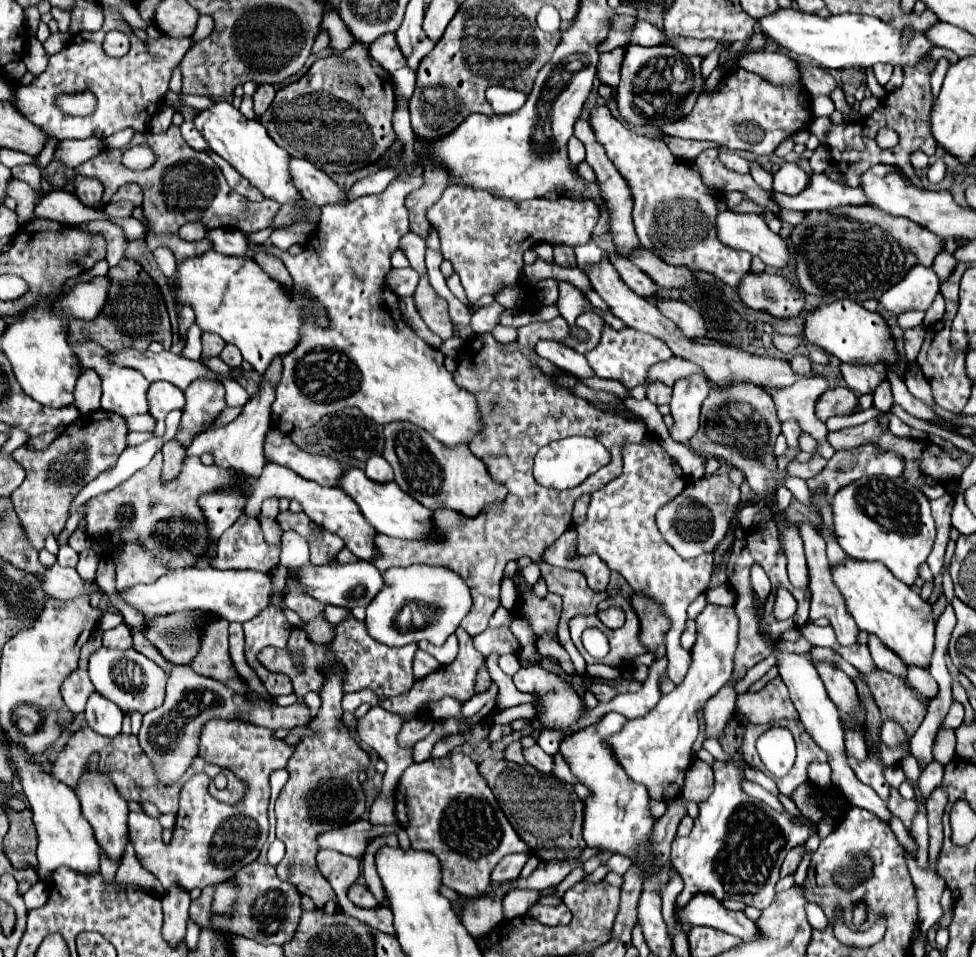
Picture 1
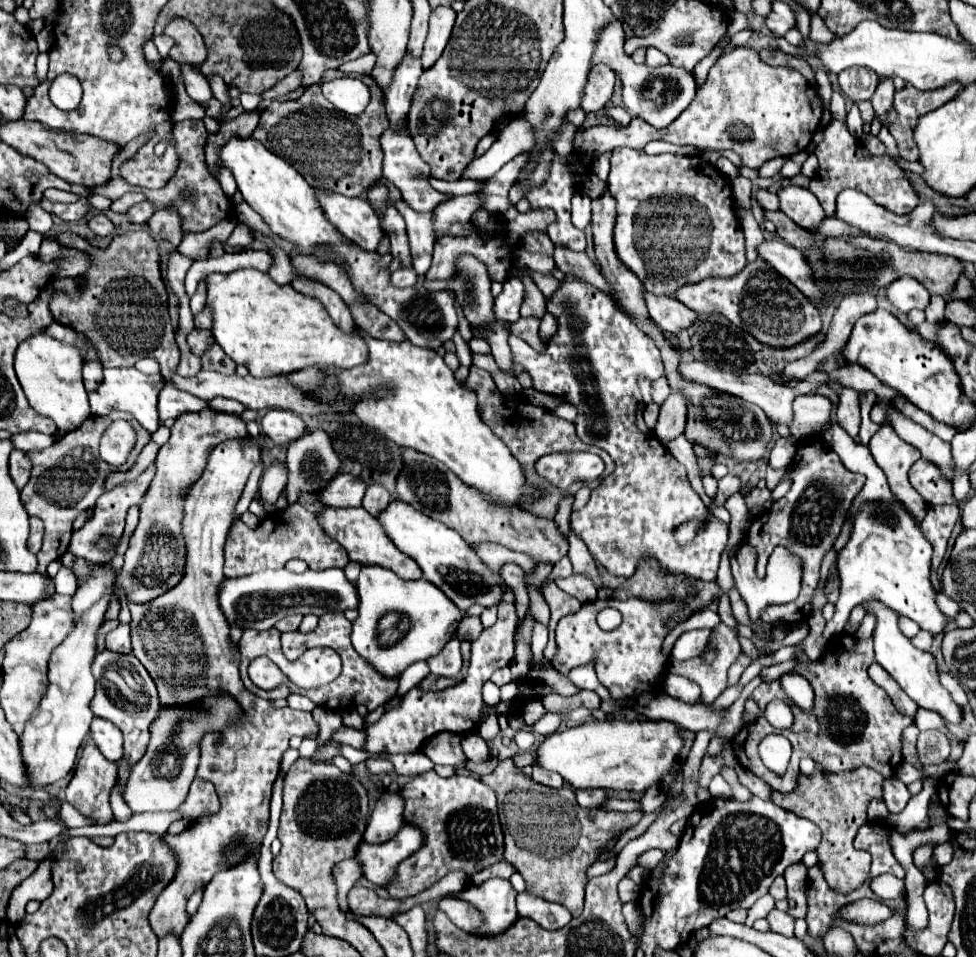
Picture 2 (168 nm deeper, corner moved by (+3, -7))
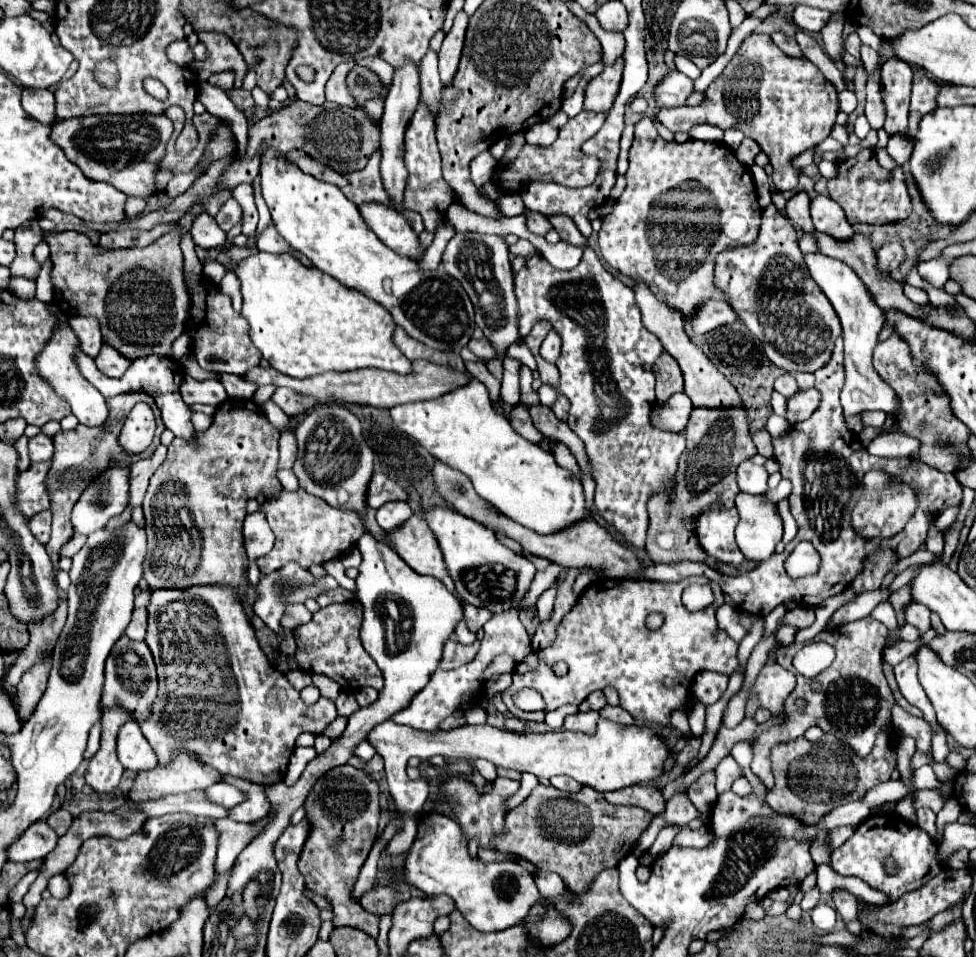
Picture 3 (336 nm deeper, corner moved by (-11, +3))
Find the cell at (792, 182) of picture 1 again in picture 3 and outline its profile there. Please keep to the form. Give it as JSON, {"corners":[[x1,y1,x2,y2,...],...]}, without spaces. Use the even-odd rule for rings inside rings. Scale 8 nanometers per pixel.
{"corners":[[814,197,812,199,812,221,820,233,830,235,836,241,850,241,854,237,852,225,846,221,844,211,830,197]]}

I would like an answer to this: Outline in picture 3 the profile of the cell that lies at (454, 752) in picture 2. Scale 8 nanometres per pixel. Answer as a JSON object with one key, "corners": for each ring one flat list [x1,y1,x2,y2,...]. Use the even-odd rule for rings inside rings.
{"corners":[[476,759,476,771,486,779,486,781,494,781,496,779,496,769,490,761,484,759]]}

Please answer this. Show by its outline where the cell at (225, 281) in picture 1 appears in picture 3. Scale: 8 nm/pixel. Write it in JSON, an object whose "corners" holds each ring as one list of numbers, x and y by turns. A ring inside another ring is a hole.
{"corners":[[254,253,250,255,248,259,244,259,242,263,236,265,234,273,238,275,240,283,242,283,242,295,244,295,244,307,242,307,242,315,250,321,250,337,252,337,252,343,262,351,264,359,280,373,288,375,288,377,298,377,298,379,304,379,304,377,312,377,312,375,320,375,320,373,328,373,328,371,356,371,356,369,384,369,384,371,396,371,400,375,408,375,412,373,412,361,406,359,406,355,394,345,394,329,396,329,396,323,392,319,392,315,376,301,364,297,362,293,346,287,346,285,340,285,340,281,336,281,334,277,328,277,326,273,320,273,318,269,308,269,304,265,300,265,300,261,296,261,292,255,274,255,274,253]]}

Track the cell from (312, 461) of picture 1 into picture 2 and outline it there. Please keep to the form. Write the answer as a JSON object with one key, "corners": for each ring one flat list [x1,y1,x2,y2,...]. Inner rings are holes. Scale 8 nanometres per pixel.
{"corners":[[336,473,314,497,330,507,360,507,366,485,348,473]]}

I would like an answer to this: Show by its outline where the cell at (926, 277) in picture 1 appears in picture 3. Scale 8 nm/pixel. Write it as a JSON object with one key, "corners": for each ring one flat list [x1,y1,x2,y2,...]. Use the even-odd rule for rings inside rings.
{"corners":[[942,257,926,261,926,263,918,263,918,273,922,275,922,279,926,279,934,287,942,289,944,283,950,279,950,263]]}

